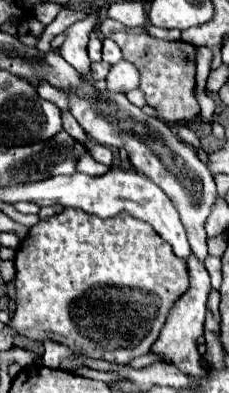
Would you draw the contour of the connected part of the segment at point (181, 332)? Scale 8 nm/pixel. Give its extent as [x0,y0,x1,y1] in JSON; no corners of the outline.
[153,257,211,377]

